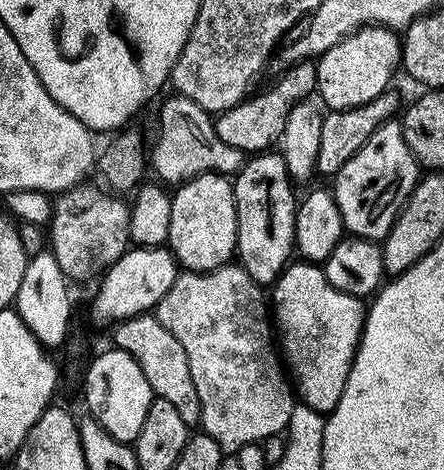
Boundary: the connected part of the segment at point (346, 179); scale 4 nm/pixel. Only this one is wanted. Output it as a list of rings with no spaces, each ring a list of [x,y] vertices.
[[[394,117],[386,120],[333,176],[332,190],[343,228],[355,239],[385,240],[419,178],[420,164],[404,141],[401,122]]]

